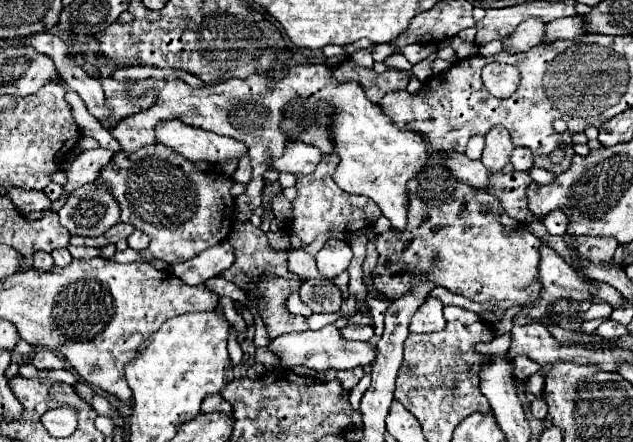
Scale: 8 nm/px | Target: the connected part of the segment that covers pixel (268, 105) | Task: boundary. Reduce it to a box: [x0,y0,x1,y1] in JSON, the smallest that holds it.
[117,65,427,231]

